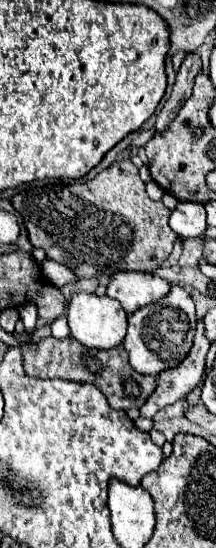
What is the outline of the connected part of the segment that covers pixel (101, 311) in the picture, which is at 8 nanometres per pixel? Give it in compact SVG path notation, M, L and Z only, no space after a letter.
M86 292L72 294L72 298L68 302L66 318L68 318L68 326L70 326L70 336L88 348L108 350L108 348L122 344L122 340L126 336L126 312L122 310L120 304L116 304L116 300L112 300L108 296L100 298L96 294L86 294Z

